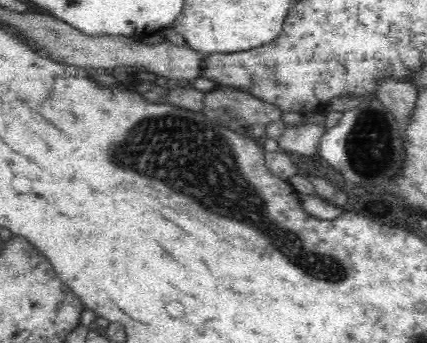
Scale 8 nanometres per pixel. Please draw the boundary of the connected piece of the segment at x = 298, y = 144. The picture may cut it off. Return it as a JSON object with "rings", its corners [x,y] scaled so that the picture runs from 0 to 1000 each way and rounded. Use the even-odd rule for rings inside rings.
{"rings":[[[719,356],[705,367],[677,364],[667,385],[646,402],[646,411],[656,437],[728,455],[742,443],[752,399],[761,391],[763,376],[763,370]]]}

